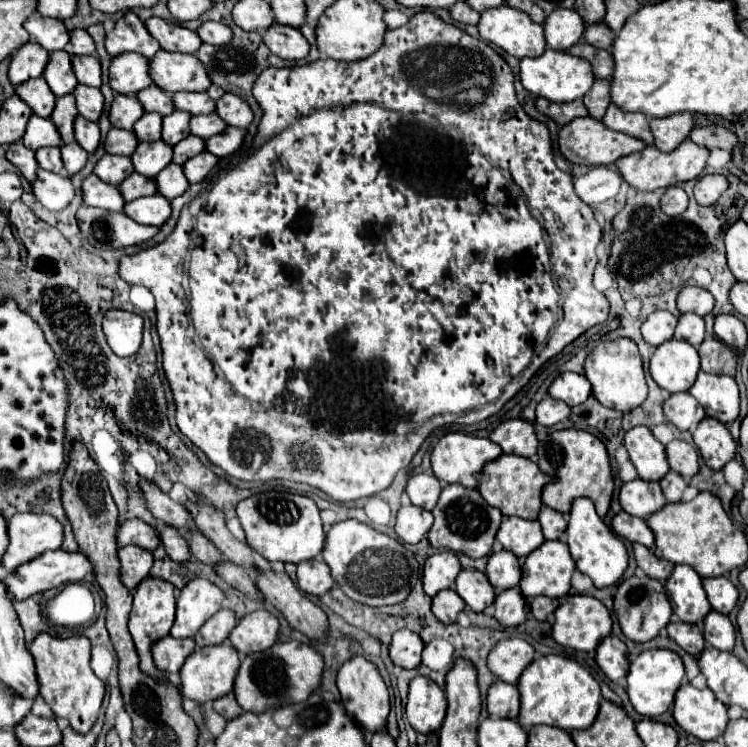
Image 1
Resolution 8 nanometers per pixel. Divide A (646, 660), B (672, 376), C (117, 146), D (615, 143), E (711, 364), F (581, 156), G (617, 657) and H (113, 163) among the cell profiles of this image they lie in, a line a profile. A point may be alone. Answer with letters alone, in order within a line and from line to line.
A
B
C
D F
E
G
H

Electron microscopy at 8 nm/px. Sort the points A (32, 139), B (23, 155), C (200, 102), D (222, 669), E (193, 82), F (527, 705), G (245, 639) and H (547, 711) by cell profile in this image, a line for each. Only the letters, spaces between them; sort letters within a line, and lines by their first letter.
A
B
C
D
E
F H
G

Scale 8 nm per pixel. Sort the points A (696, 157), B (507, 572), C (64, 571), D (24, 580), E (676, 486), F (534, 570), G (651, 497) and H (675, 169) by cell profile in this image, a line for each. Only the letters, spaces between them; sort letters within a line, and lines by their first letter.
A H
B
C D
E
F
G

